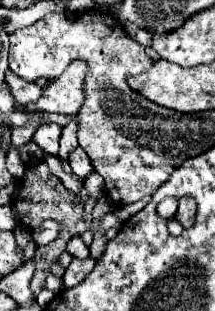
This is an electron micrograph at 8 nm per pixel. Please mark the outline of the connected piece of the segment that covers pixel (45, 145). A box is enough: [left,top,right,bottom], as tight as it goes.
[34,124,62,156]

